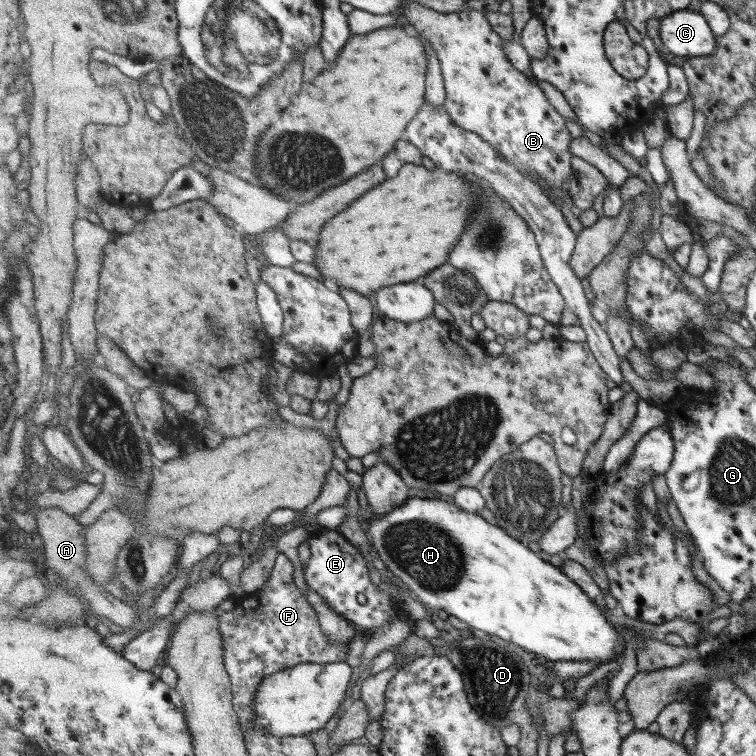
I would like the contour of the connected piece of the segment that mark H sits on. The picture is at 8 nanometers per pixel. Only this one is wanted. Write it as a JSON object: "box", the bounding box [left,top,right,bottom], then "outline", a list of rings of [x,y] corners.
{"box":[367,495,623,663],"outline":[[[412,495],[405,504],[395,506],[385,516],[373,514],[367,518],[367,523],[367,531],[373,538],[373,549],[385,567],[432,610],[445,611],[467,626],[485,630],[489,635],[526,649],[531,656],[554,663],[610,663],[623,656],[618,628],[611,624],[602,606],[598,606],[579,583],[498,524],[489,524],[479,513],[463,510],[454,502],[423,500]]]}

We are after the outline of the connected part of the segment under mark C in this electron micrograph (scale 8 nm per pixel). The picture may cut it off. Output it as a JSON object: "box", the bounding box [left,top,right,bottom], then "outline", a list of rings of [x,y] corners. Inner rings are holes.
{"box":[661,7,717,59],"outline":[[[697,7],[675,12],[661,20],[661,38],[673,55],[683,59],[711,56],[717,47],[717,35]]]}

